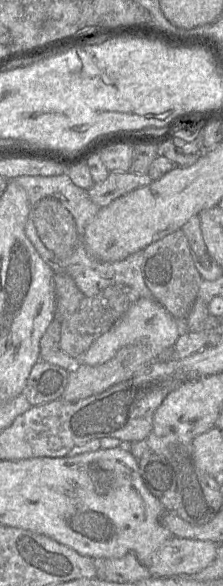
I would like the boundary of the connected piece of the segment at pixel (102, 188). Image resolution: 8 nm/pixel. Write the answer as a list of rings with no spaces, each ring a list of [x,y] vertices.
[[[110,172],[101,183],[95,183],[87,193],[90,199],[101,207],[108,206],[115,199],[135,189],[151,184],[153,180],[147,174],[128,172]]]

